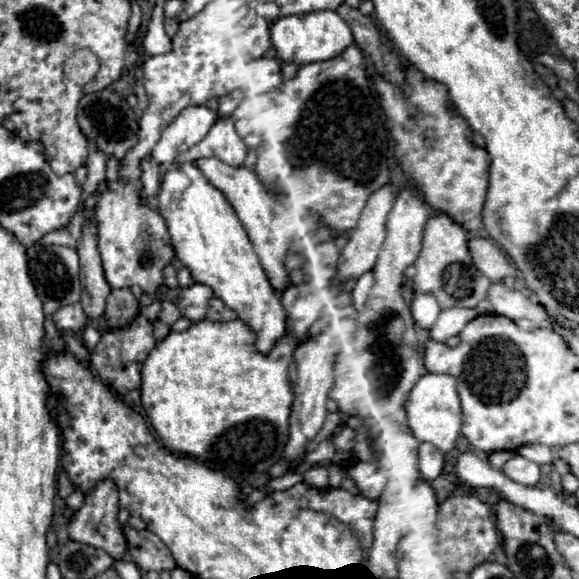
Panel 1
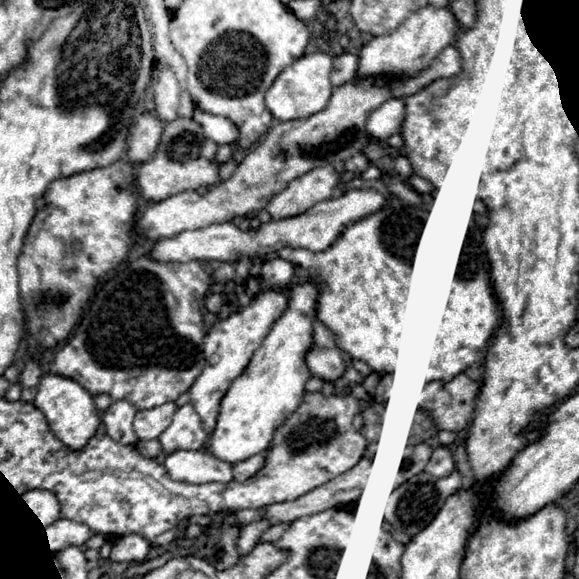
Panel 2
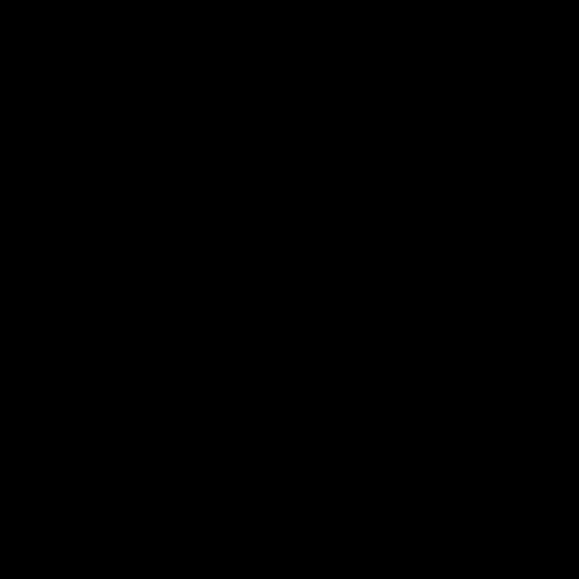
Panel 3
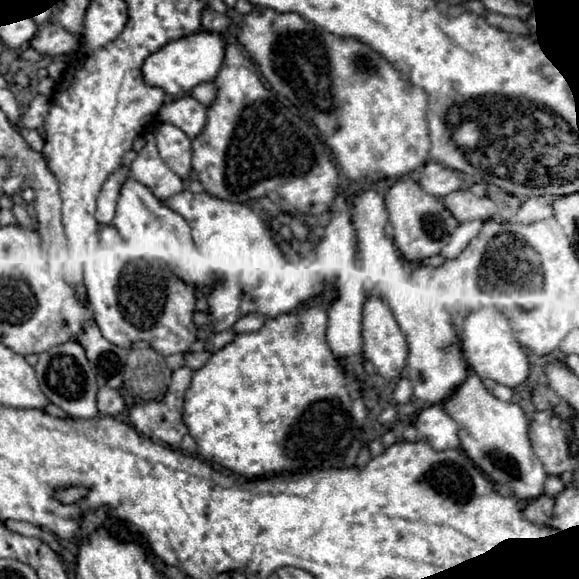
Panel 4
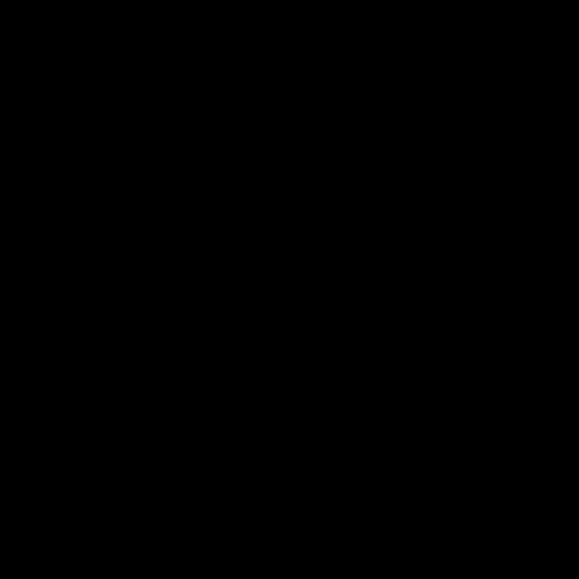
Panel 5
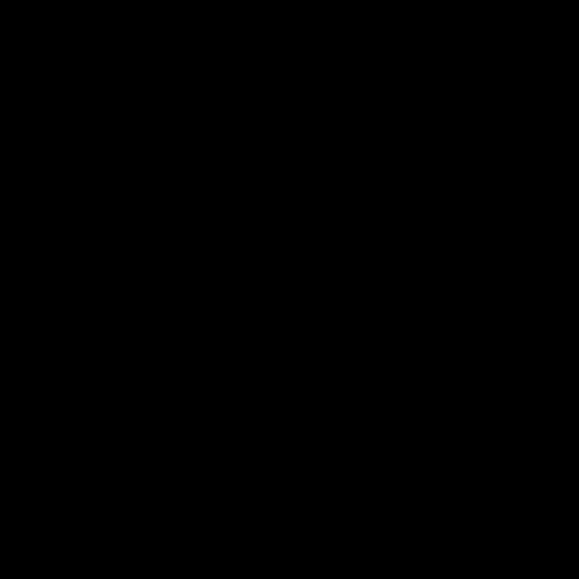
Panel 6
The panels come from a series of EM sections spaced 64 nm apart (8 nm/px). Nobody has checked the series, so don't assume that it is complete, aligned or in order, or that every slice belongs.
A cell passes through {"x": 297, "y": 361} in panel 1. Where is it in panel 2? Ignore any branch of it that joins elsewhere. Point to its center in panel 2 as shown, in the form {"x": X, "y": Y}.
{"x": 316, "y": 230}

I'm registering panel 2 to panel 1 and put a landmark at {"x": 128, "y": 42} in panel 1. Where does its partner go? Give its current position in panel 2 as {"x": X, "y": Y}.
{"x": 148, "y": 563}

